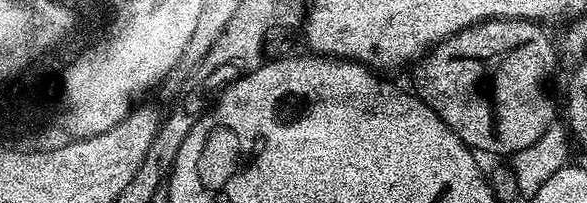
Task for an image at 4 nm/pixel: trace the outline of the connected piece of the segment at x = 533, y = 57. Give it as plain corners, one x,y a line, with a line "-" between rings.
539,23
531,28
531,35
527,35
529,37
527,51
525,51
525,45
519,43
509,51
501,51
489,57
479,57
473,61
479,65
477,89
489,113
491,143
475,135
473,127
469,127
469,119
461,123
453,121
453,77
447,79
447,73
445,73
447,63
441,63
441,57
447,59
449,53
439,51
439,45
432,45
422,60
414,66
414,69
416,68
414,92
467,144
468,149
487,155
495,153
514,155
517,151
530,147
532,143
537,143
537,139
541,139
541,135
545,135
545,131
557,121
555,105
551,102
549,83
541,83
541,81
552,80
551,72
555,69
557,45
547,38
547,33
543,29
546,28

